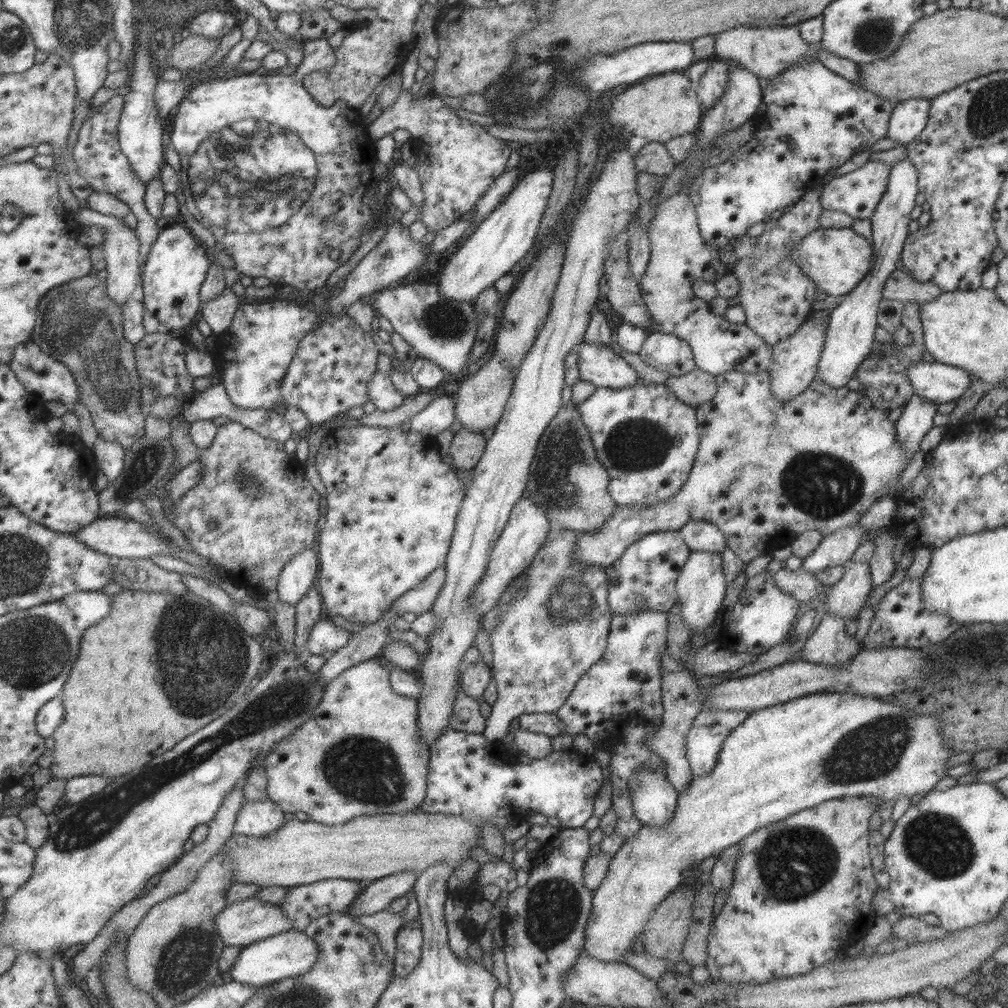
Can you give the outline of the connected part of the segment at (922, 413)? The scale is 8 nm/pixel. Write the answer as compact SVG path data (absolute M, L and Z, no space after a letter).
M913 395L903 404L903 410L895 422L896 441L904 450L915 452L919 449L919 442L932 428L932 418L938 412L937 405L925 398Z

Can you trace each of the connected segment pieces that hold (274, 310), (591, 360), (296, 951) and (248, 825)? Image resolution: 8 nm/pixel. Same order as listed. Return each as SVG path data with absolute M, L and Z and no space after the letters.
M277 296L272 302L261 304L238 303L233 318L229 326L222 332L217 333L217 348L214 353L210 353L214 361L216 372L219 374L220 384L231 405L237 408L264 408L271 410L274 406L283 404L281 398L281 381L285 377L285 371L295 355L298 342L314 328L318 315L314 311L308 310L306 304L296 302L295 297L286 300L284 296Z
M582 340L577 350L579 379L599 388L627 388L639 378L633 368L614 354L611 347Z
M289 930L240 947L228 973L233 982L261 987L283 978L305 974L315 964L315 959L316 944L303 931Z
M269 797L254 801L244 799L244 803L235 817L232 834L263 838L263 836L275 832L285 822L283 813Z

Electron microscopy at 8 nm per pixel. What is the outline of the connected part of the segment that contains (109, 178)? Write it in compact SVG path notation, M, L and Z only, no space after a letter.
M121 93L111 97L93 111L91 116L81 124L78 130L77 142L73 147L71 157L75 163L76 171L84 178L84 181L93 191L104 192L124 202L136 218L134 233L138 236L140 247L140 268L151 243L160 231L160 223L144 205L144 184L140 181L131 163L123 156L118 143L118 122L123 108Z

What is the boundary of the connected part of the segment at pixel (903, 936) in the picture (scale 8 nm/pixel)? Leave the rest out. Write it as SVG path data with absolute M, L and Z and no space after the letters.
M915 916L900 917L899 920L891 928L890 936L906 943L922 943L931 939L943 938L948 935L948 930L941 926L931 926L923 922L922 918Z

